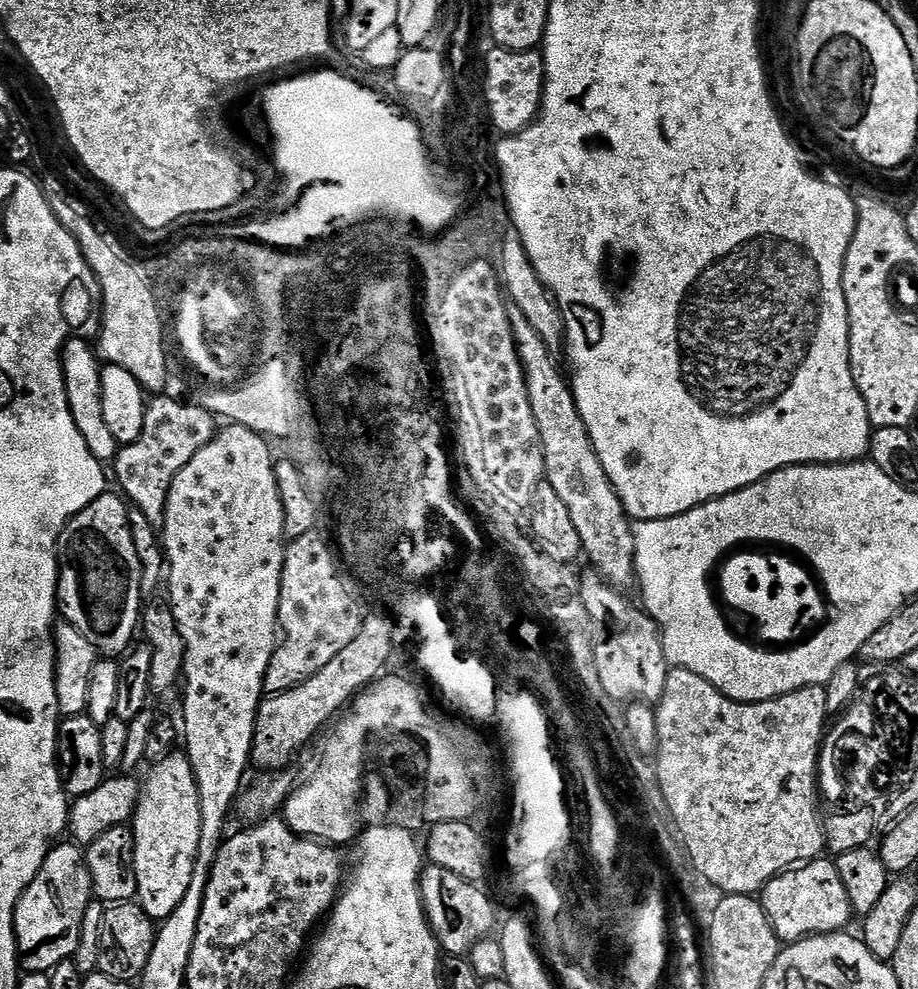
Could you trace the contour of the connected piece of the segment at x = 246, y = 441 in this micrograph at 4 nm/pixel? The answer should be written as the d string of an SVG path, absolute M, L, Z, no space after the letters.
M229 423L224 427L217 431L209 444L198 450L198 454L194 454L194 458L190 458L190 462L186 462L182 474L174 478L174 486L170 486L166 502L162 529L166 588L168 584L166 596L174 610L182 642L186 642L182 677L182 744L185 744L183 747L198 782L202 810L198 858L194 866L194 878L190 878L190 890L186 890L186 898L183 900L184 908L196 908L198 898L204 898L206 894L216 855L226 836L224 823L228 820L228 810L231 806L233 809L241 795L240 783L253 759L256 711L260 709L260 702L266 695L266 670L278 643L278 602L286 547L284 511L276 481L276 460L268 449L269 441L240 424Z

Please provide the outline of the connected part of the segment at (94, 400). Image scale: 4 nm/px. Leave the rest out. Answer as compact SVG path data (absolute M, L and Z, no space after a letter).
M72 336L60 352L60 361L62 378L66 382L66 402L70 402L70 414L74 417L74 426L78 426L78 434L82 434L90 454L94 454L94 458L98 458L100 464L111 465L122 445L115 440L110 431L102 408L102 361L97 349L87 339Z

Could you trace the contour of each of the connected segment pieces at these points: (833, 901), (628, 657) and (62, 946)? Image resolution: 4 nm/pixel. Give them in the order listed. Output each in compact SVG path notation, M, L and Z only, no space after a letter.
M817 858L775 876L759 893L758 899L770 918L774 934L785 945L797 944L807 936L824 936L827 932L847 929L854 920L850 898L846 898L846 886L838 878L838 870L831 859Z
M586 575L580 581L582 603L590 614L593 625L605 628L604 633L599 633L594 650L594 662L598 662L598 679L602 681L602 690L610 694L617 702L658 702L666 690L666 678L670 665L664 647L660 641L660 627L655 620L644 611L643 607L631 604L623 591L614 589L598 575Z
M60 842L49 847L48 856L42 862L34 882L30 882L30 886L24 891L14 910L16 952L20 956L20 966L25 973L51 973L54 966L75 957L78 942L82 938L82 922L86 918L86 910L94 903L92 879L85 849L75 842L64 843Z

